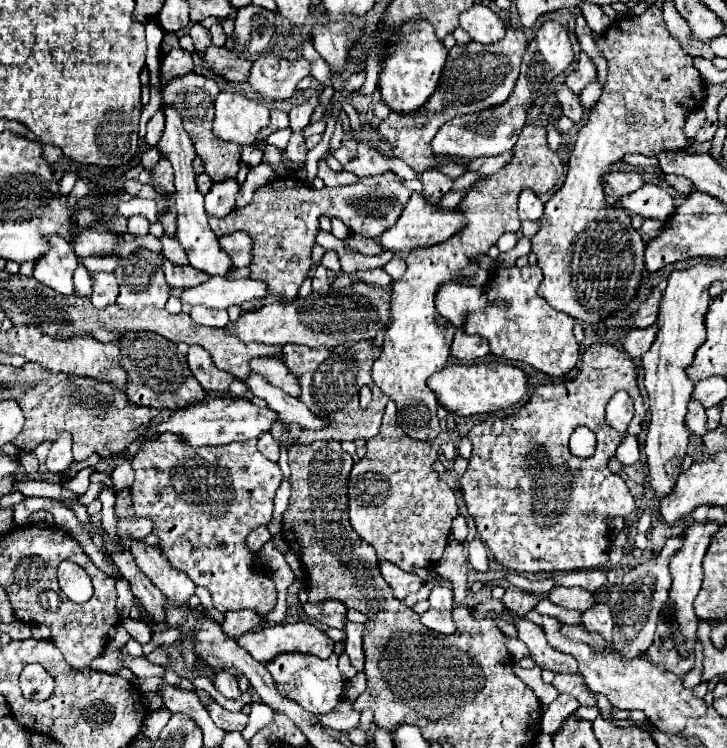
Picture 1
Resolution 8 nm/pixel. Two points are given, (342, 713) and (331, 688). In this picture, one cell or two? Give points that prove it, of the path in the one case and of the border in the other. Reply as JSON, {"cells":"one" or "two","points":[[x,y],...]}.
{"cells":"two","points":[[316,715],[332,712],[333,708],[335,708],[335,706],[342,699],[344,699]]}

